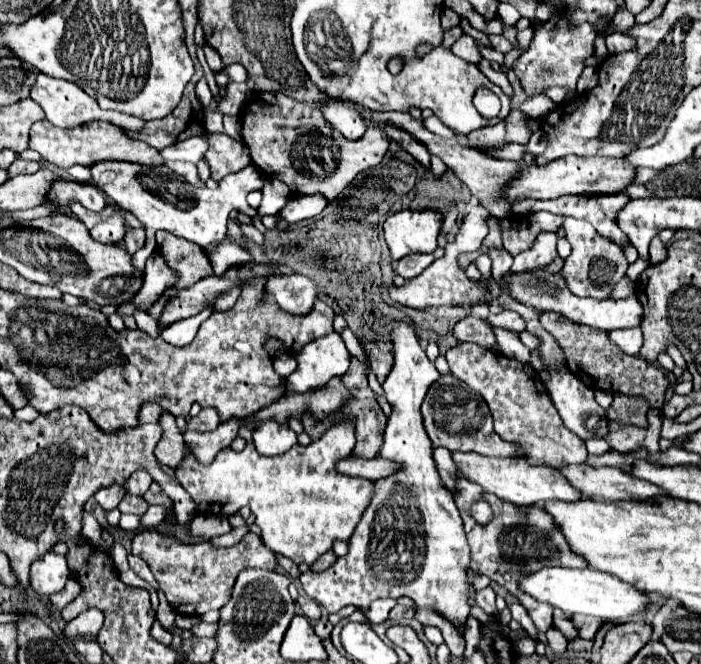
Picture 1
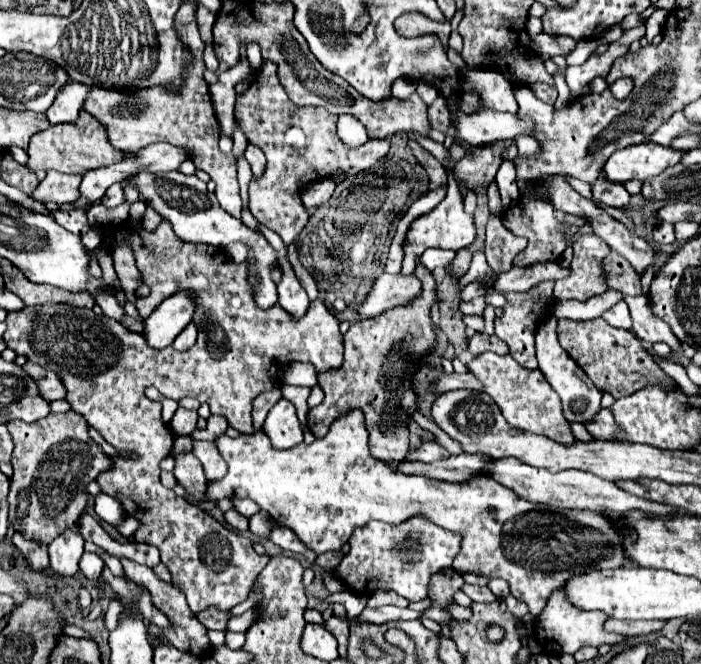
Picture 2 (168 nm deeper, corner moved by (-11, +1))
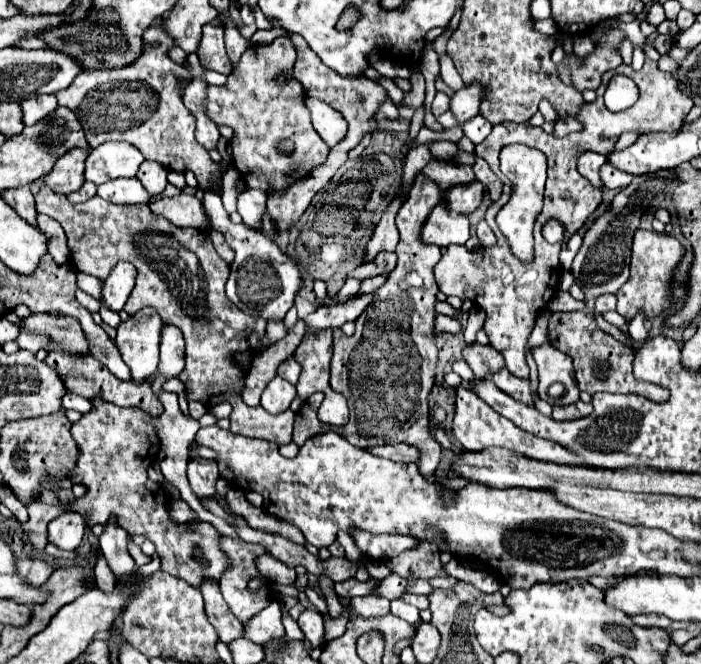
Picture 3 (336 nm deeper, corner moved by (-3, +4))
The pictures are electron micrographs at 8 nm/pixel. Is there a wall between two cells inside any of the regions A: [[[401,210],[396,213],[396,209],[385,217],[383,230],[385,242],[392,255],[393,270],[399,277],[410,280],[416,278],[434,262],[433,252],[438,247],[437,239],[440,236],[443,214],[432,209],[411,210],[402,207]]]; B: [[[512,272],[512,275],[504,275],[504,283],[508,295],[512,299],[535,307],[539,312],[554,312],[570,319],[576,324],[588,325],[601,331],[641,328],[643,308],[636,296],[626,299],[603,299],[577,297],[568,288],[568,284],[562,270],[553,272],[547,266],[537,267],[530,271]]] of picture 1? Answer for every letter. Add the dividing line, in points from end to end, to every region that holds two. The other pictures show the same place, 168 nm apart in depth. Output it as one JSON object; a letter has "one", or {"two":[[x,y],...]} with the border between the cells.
{"A":{"two":[[432,253],[409,252],[394,263]]},"B":"one"}

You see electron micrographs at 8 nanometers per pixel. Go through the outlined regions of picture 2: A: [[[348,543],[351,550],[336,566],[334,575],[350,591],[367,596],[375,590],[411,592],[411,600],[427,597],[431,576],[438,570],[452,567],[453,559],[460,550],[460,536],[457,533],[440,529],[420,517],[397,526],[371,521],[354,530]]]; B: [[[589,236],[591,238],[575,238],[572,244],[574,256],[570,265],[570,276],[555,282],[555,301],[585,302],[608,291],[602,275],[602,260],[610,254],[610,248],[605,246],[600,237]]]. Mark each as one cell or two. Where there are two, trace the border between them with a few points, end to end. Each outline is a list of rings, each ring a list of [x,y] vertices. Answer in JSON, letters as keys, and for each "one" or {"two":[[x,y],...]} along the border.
{"A":"one","B":"one"}

